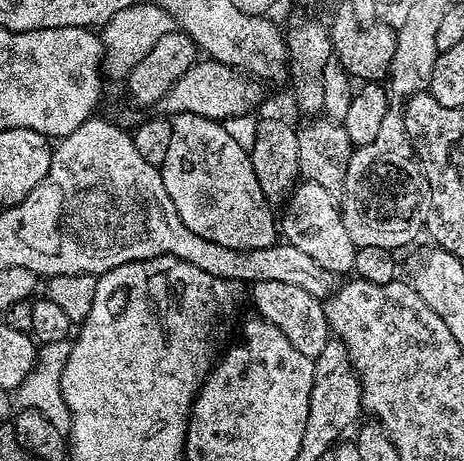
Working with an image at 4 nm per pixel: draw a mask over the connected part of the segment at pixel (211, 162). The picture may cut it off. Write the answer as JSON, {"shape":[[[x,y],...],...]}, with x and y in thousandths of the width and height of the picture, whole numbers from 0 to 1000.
{"shape":[[[379,249],[366,258],[371,306],[345,364],[349,406],[371,427],[379,462],[414,505],[466,523],[483,540],[578,540],[603,518],[603,484],[560,410],[539,330],[489,289],[468,258]]]}

